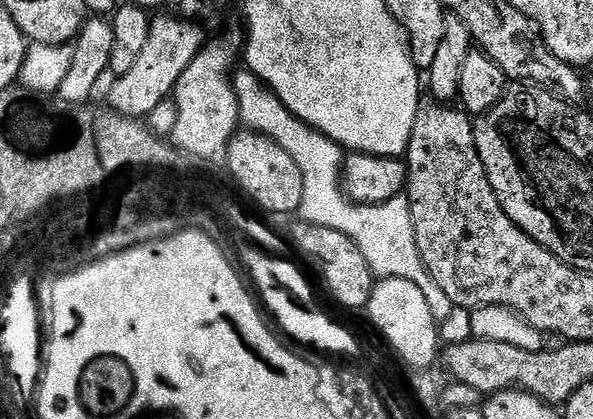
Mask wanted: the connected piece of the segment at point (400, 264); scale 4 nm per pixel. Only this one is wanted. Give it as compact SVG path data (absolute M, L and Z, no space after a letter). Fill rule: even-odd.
M241 68L232 75L233 91L237 97L237 107L241 113L240 125L246 130L267 136L299 164L303 172L303 204L299 214L302 219L323 228L335 228L343 232L363 252L367 264L378 279L405 279L413 282L424 296L434 319L440 322L438 337L450 346L470 341L474 334L483 340L497 340L499 344L513 344L527 352L542 349L543 335L534 326L529 326L506 306L482 306L479 310L469 311L462 306L454 306L444 295L443 290L433 282L426 266L419 256L415 243L415 228L411 224L408 197L392 198L381 206L358 206L349 201L341 188L341 168L343 150L325 134L319 133L305 122L299 121L293 113L275 96L272 90L247 68ZM473 326L477 331L473 331Z

